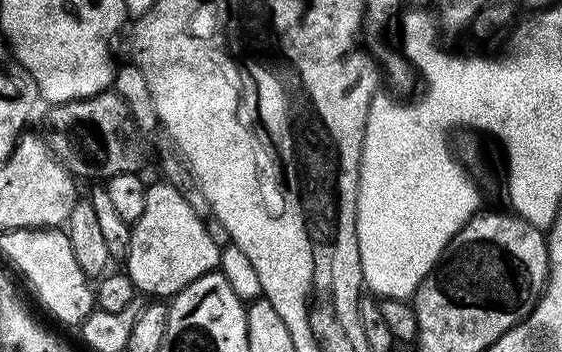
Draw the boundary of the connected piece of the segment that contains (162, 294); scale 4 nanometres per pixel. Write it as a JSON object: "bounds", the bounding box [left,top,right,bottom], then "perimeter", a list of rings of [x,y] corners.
{"bounds":[122,180,220,300],"perimeter":[[[157,180],[148,186],[146,209],[136,222],[131,223],[130,248],[128,255],[122,259],[123,269],[141,295],[152,294],[148,296],[156,300],[171,299],[190,284],[194,284],[194,280],[213,273],[219,267],[220,252],[215,244],[213,231],[208,226],[204,227],[204,222],[202,215],[190,208],[186,196],[182,196],[182,192],[178,192],[178,188],[174,188],[169,182]]]}

